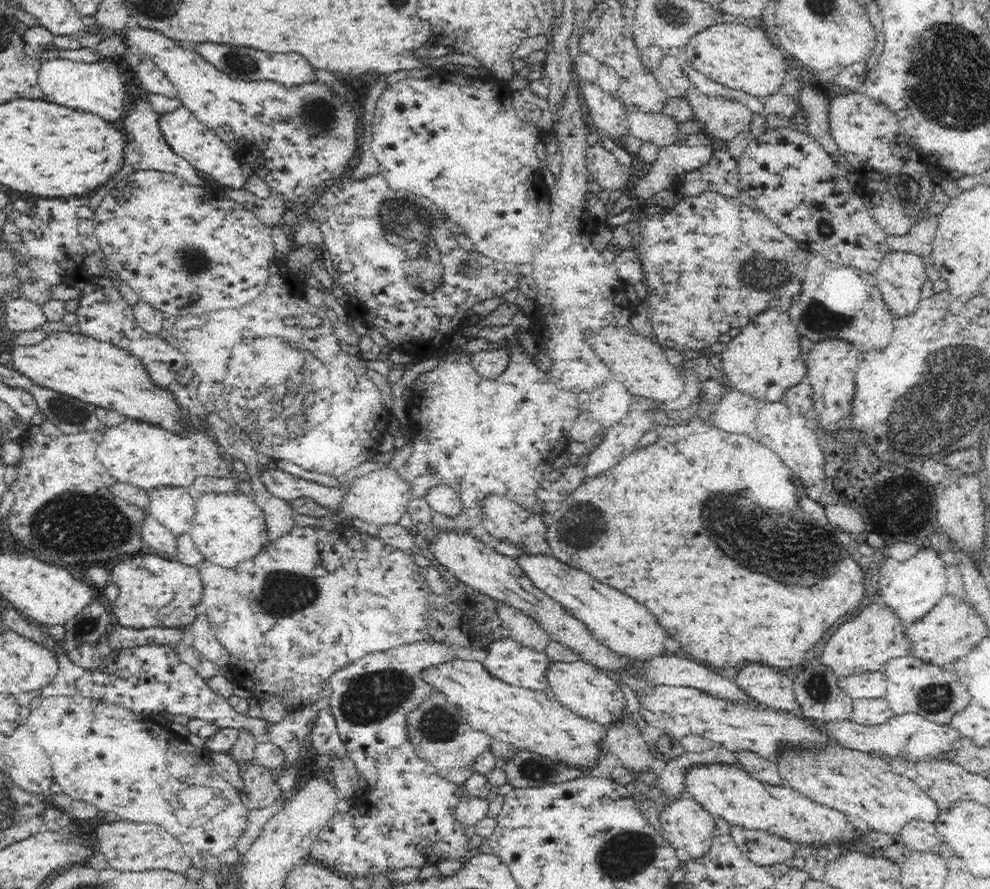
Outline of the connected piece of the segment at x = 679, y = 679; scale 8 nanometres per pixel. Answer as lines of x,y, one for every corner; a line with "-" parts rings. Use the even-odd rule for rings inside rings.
690,656
655,658
645,661
643,672
656,685
672,685
702,690
709,696
725,700
748,700
730,678
714,674
713,668
696,664

